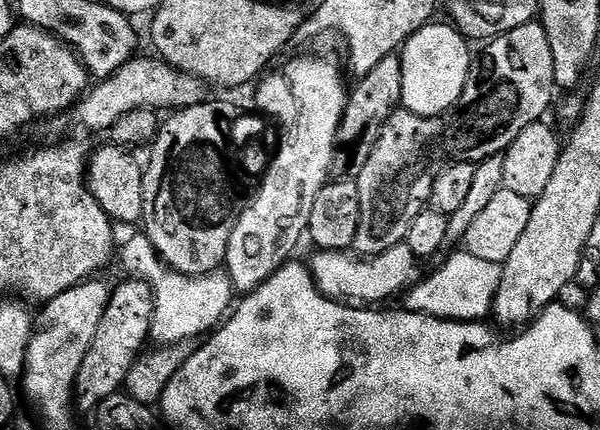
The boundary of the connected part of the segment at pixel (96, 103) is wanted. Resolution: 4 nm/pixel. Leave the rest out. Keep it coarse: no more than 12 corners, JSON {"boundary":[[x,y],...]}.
{"boundary":[[134,56],[72,110],[90,133],[141,109],[207,100],[207,82],[157,56]]}

